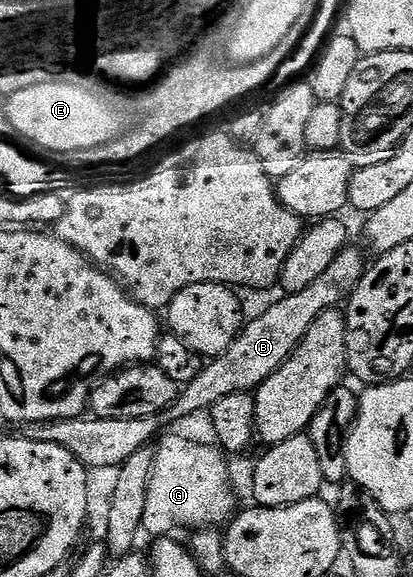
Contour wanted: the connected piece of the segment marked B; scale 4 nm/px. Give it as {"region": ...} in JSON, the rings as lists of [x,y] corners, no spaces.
{"region":[[[348,245],[339,253],[336,261],[332,261],[332,265],[328,265],[328,269],[324,269],[324,273],[320,273],[320,277],[316,277],[312,285],[308,285],[308,289],[300,289],[300,293],[295,295],[286,295],[283,303],[274,303],[263,315],[256,316],[251,323],[249,320],[236,341],[232,341],[232,345],[228,345],[228,349],[220,353],[220,357],[209,360],[199,370],[198,376],[185,384],[173,404],[157,415],[140,419],[79,417],[55,423],[40,423],[31,428],[31,438],[40,443],[54,443],[68,449],[87,469],[112,466],[120,468],[136,451],[149,446],[154,437],[156,439],[171,428],[168,426],[196,413],[209,412],[224,397],[257,392],[261,383],[268,381],[268,377],[272,377],[276,369],[289,361],[290,354],[300,345],[304,333],[312,329],[312,321],[316,321],[320,313],[335,310],[349,300],[350,294],[356,290],[358,282],[365,275],[367,266],[368,259],[354,245]]]}

